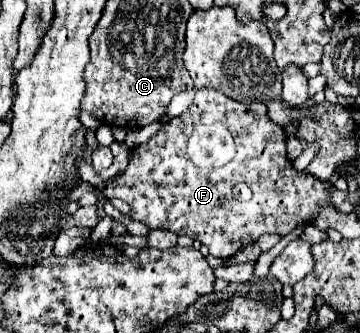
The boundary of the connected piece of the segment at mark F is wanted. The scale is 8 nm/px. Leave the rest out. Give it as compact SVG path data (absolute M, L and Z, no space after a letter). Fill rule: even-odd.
M199 89L195 93L193 105L179 117L165 123L155 137L147 143L135 147L129 157L129 165L123 173L105 181L105 187L95 187L108 199L123 199L131 207L131 219L143 221L151 229L169 229L177 235L187 235L199 239L211 255L231 257L239 249L255 243L265 233L277 233L284 237L299 225L313 225L321 205L331 203L333 185L329 181L319 181L307 171L297 171L285 151L287 135L267 117L267 107L263 103L243 105L215 89ZM221 123L233 137L235 155L229 163L217 163L217 145L187 145L197 125L217 125ZM239 185L249 187L251 199L239 201L235 191Z

